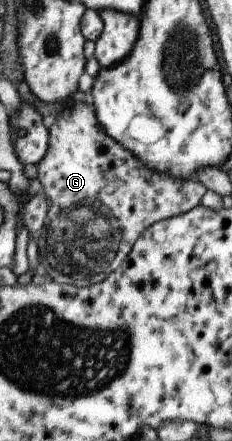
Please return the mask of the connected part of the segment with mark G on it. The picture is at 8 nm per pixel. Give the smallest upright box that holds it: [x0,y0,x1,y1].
[36,102,208,288]

